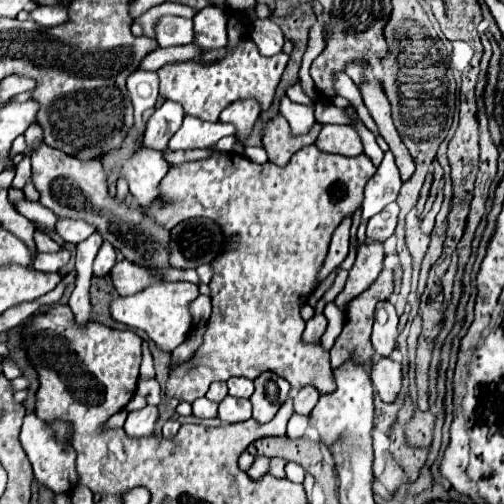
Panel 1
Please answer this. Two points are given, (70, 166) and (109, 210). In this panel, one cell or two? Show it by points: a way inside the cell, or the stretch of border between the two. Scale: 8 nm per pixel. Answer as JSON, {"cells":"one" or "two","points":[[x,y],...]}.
{"cells":"one","points":[[89,191]]}

